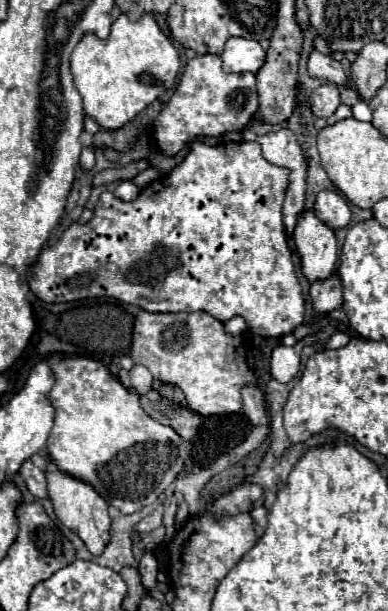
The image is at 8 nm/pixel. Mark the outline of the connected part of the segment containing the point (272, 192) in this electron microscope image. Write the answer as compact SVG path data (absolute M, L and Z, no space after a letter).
M195 142L191 146L191 152L187 154L187 158L173 170L173 174L159 178L149 188L141 190L141 194L135 200L123 202L113 192L103 192L95 206L95 214L87 224L79 224L79 222L71 224L63 232L63 236L57 244L47 246L39 252L37 260L29 266L29 272L27 272L29 288L43 302L69 302L69 300L83 300L83 298L95 298L95 296L109 296L109 298L117 298L121 302L139 306L147 312L199 312L199 310L205 310L221 322L227 322L233 316L243 316L249 330L261 338L279 338L279 336L291 334L299 324L303 324L305 300L301 294L301 284L295 274L295 266L291 260L291 250L287 246L287 236L285 236L285 226L283 226L281 210L283 210L285 190L289 184L287 176L289 176L289 170L269 164L263 158L261 146L257 142L227 142L227 144L219 144L219 146L207 146L203 142Z

